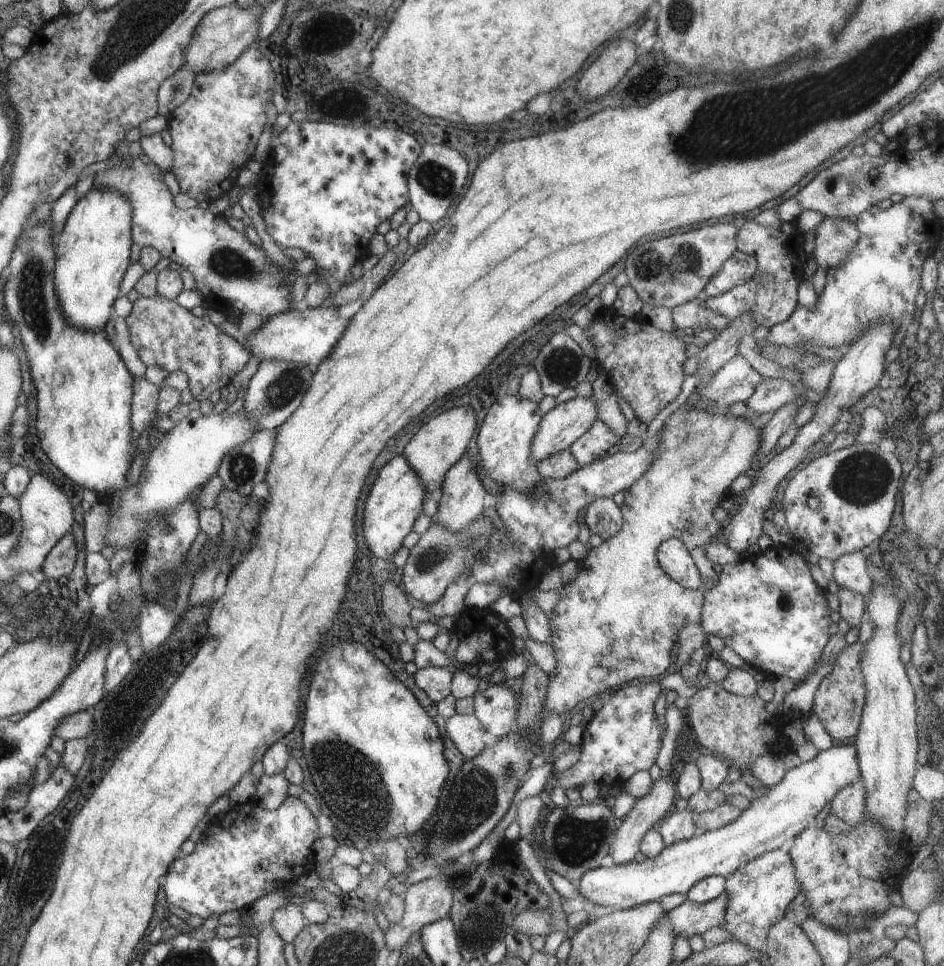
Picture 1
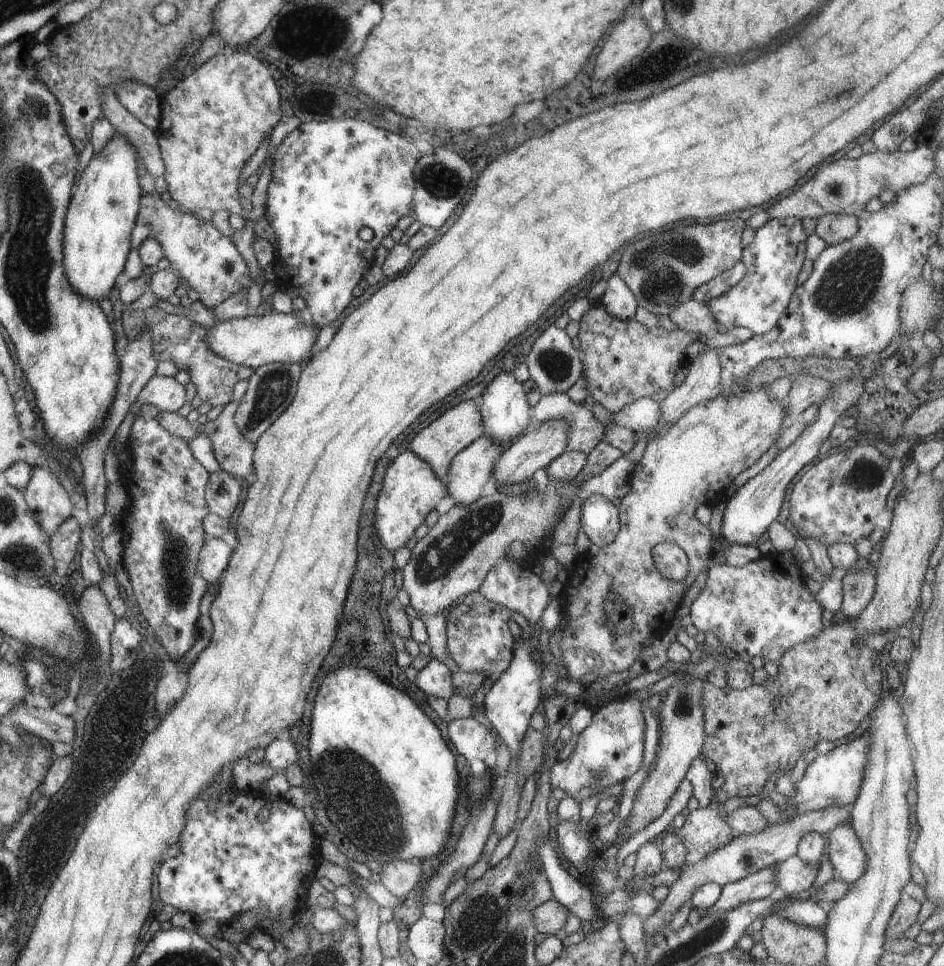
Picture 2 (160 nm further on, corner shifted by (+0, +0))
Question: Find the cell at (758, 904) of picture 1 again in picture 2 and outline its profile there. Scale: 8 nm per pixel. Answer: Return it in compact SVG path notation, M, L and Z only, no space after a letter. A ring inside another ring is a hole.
M797 854L790 856L775 866L775 894L773 897L798 897L812 886L818 869L805 863Z

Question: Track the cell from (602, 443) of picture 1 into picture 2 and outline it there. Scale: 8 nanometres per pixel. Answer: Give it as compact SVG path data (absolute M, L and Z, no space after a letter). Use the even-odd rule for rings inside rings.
M551 392L532 409L528 430L536 430L546 421L563 421L568 431L566 451L586 453L603 440L605 424L602 424L583 403L574 403L565 392Z

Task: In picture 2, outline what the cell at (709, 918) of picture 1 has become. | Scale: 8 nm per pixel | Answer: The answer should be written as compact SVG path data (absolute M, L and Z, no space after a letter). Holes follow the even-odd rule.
M770 865L755 873L745 876L739 881L725 884L722 887L720 898L707 911L699 911L701 917L718 911L734 908L738 904L765 899L775 894L775 866Z

